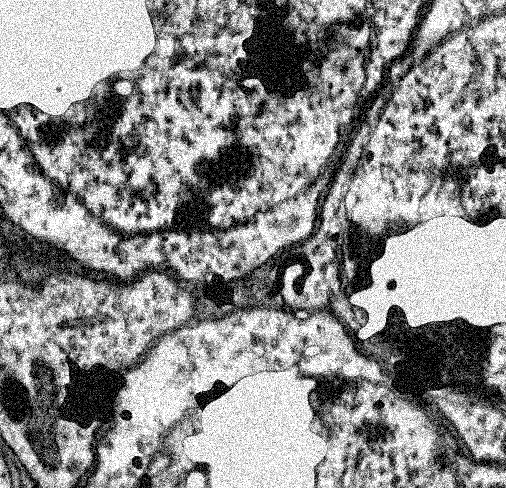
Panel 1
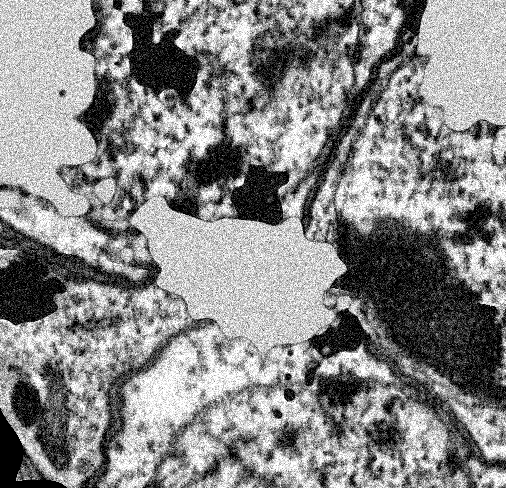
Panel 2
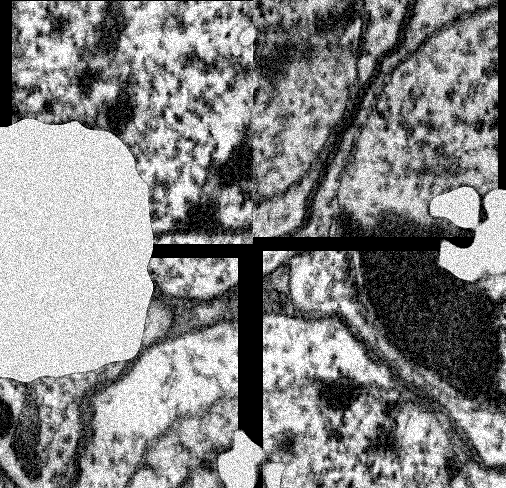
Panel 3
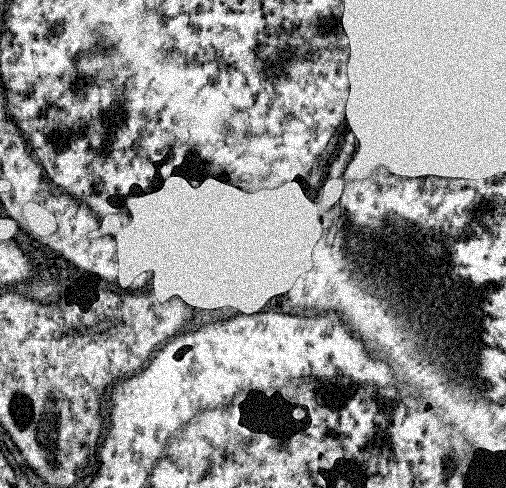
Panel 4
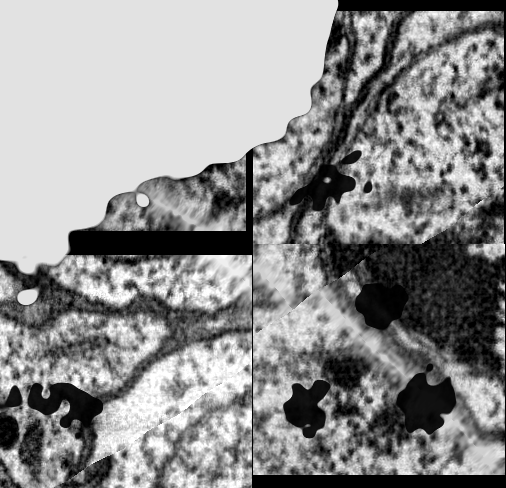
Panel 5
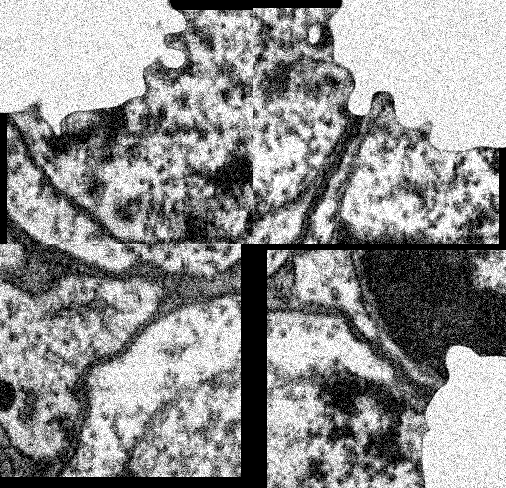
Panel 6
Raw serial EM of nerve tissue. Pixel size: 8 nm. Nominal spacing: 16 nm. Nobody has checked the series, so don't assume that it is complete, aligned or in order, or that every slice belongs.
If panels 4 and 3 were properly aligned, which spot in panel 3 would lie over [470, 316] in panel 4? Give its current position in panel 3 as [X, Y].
[486, 329]

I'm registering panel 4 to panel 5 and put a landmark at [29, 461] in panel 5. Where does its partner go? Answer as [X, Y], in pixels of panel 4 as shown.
[45, 442]

